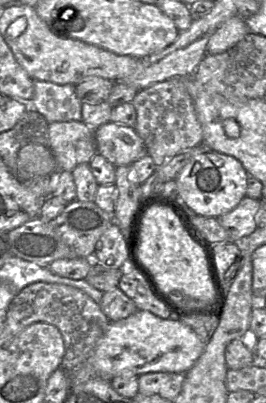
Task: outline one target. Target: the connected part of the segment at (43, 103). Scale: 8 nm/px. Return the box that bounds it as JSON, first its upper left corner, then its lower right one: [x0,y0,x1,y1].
[23,80,82,123]

